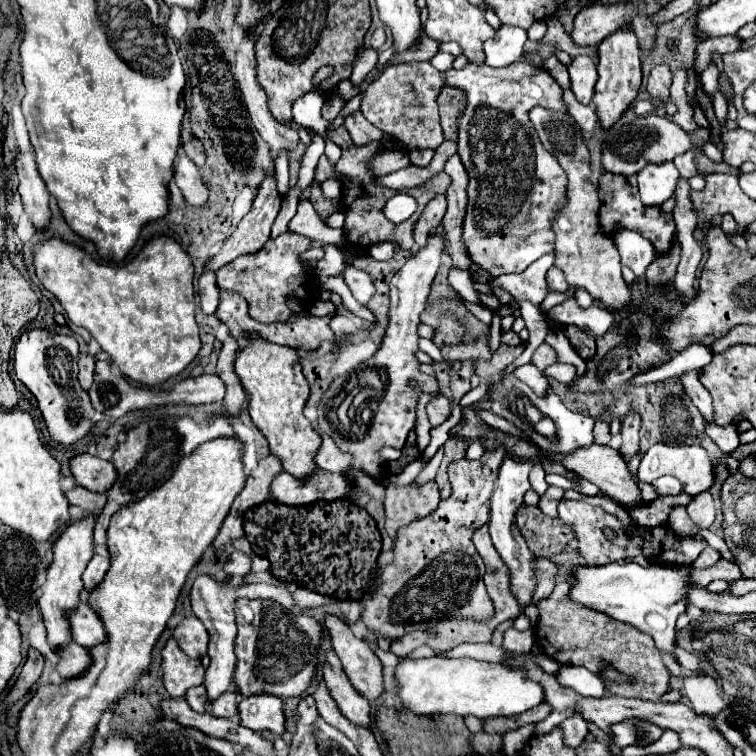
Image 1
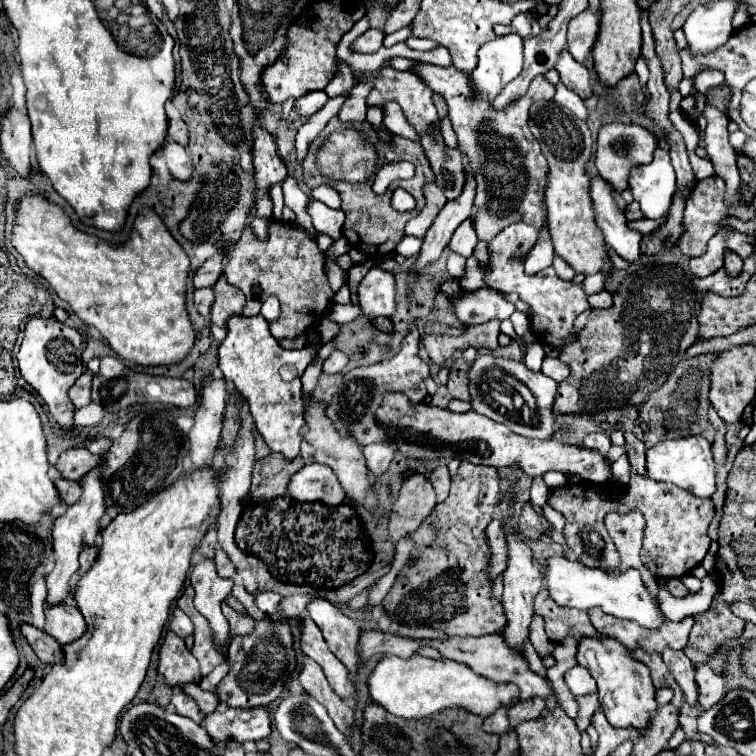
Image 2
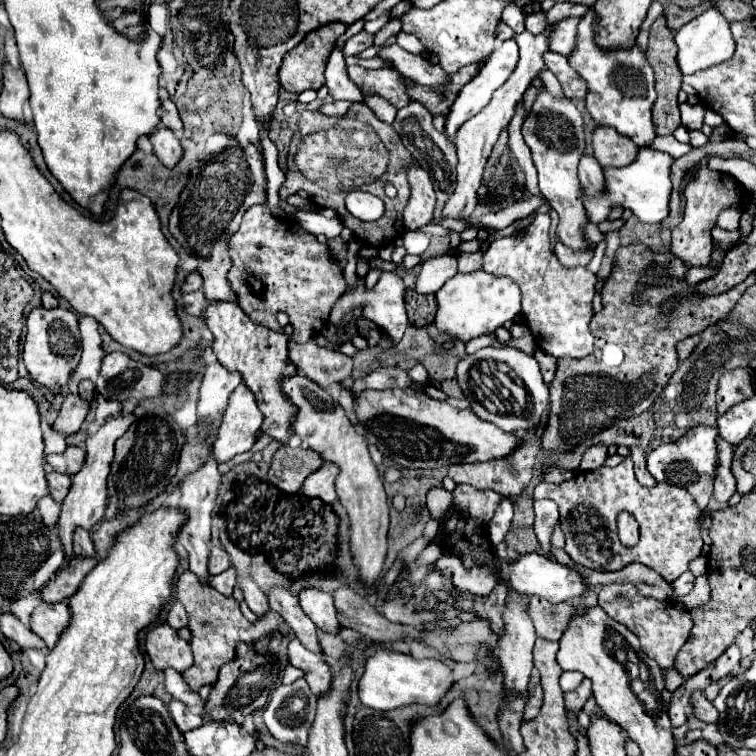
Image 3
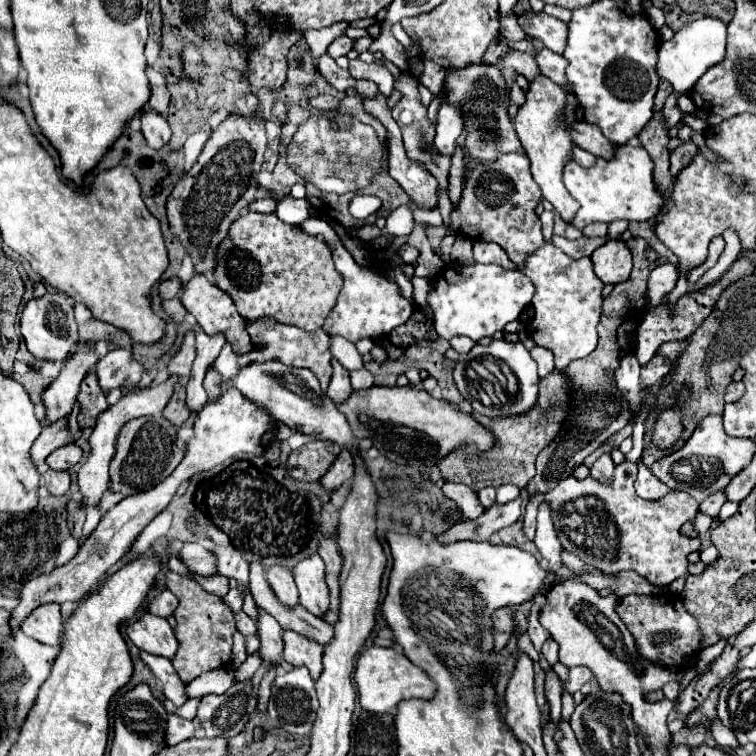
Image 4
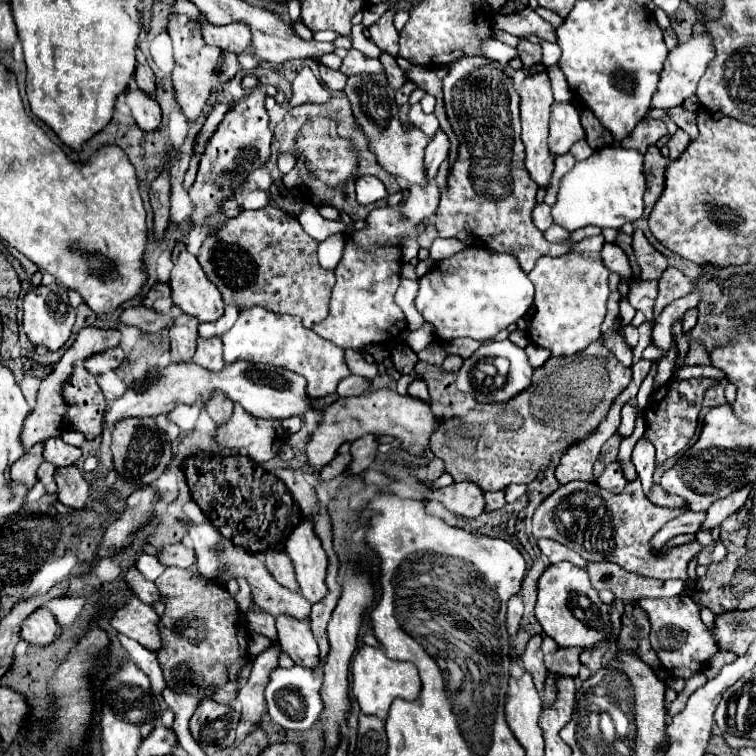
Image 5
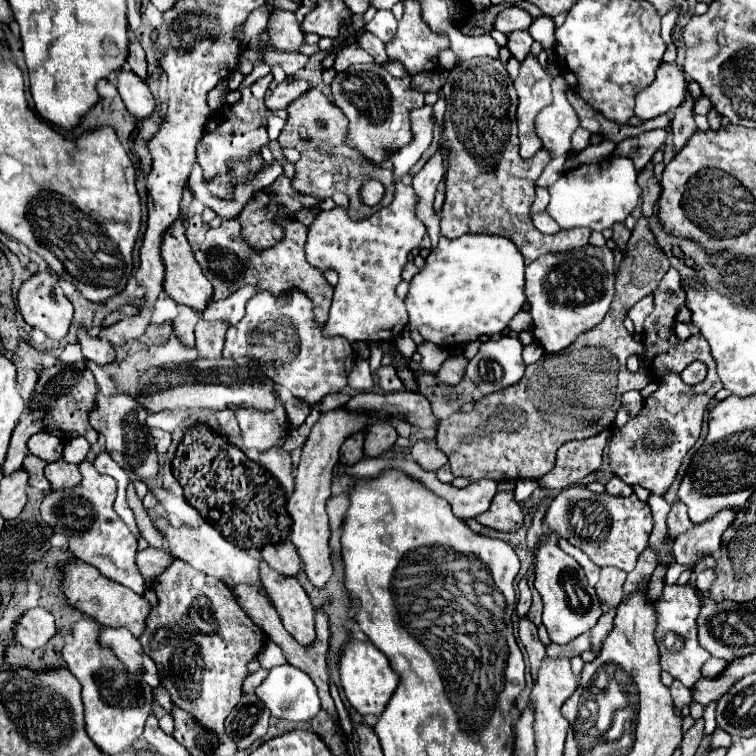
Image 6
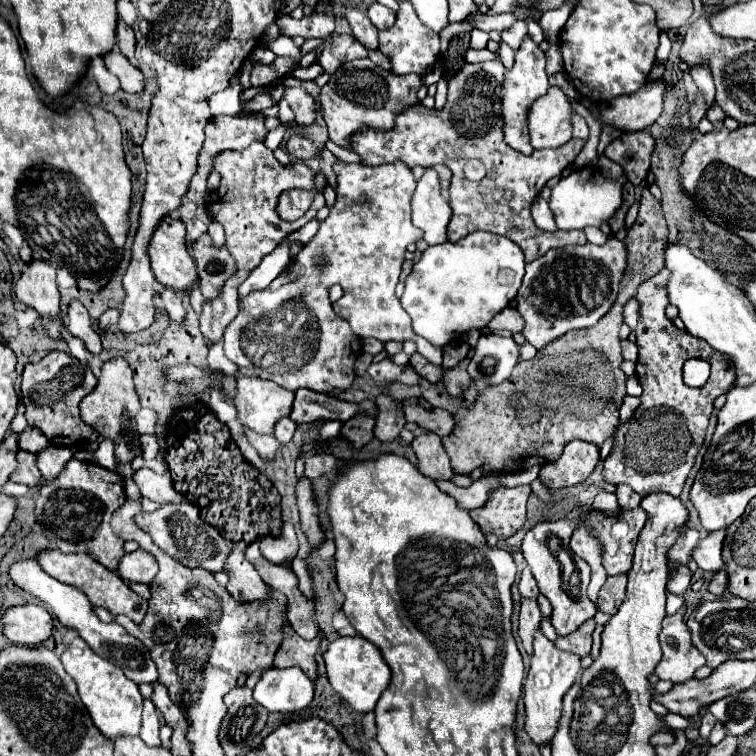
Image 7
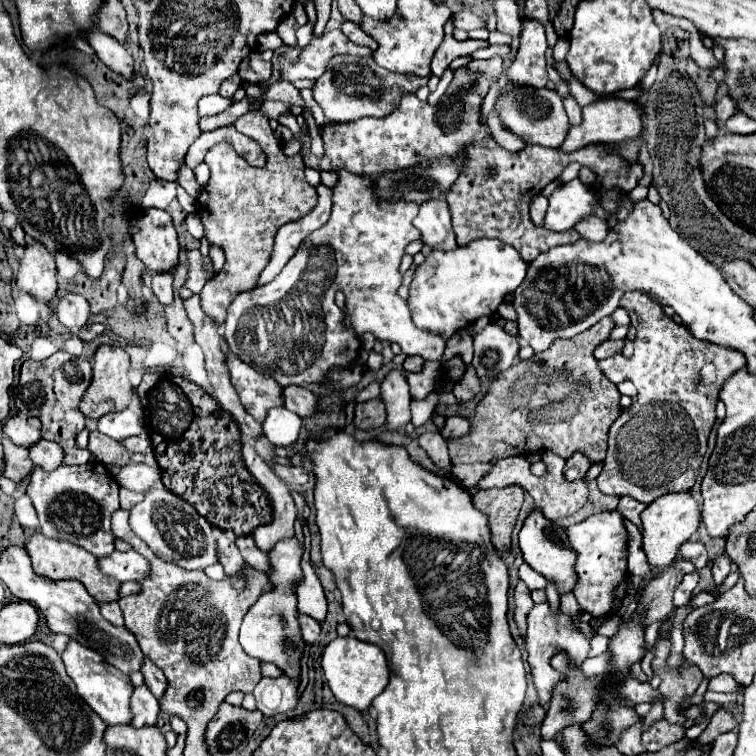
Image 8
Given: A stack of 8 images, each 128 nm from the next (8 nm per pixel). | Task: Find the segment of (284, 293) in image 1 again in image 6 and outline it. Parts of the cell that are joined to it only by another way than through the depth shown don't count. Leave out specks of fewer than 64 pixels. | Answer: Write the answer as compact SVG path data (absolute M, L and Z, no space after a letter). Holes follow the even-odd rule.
M226 220L218 228L208 230L204 242L196 250L196 260L204 272L204 276L212 282L214 294L212 300L224 300L236 288L242 288L244 284L258 284L264 290L270 292L284 292L288 288L300 288L302 292L308 294L308 298L314 302L314 314L318 322L328 320L328 310L332 304L332 288L322 276L320 270L312 268L306 258L304 258L304 244L306 244L306 232L304 224L298 220L282 220L280 224L284 226L286 234L280 244L268 248L266 252L254 252L244 240L240 240L240 224L238 220Z

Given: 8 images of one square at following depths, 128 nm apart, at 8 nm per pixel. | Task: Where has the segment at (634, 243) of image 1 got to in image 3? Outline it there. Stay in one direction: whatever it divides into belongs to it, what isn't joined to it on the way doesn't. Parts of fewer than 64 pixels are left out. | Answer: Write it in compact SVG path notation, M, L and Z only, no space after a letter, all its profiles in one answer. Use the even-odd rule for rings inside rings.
M584 154L580 158L580 166L578 166L578 178L582 182L582 186L586 188L588 194L596 194L600 192L600 188L604 186L604 174L602 174L602 166L598 164L598 160L594 156Z

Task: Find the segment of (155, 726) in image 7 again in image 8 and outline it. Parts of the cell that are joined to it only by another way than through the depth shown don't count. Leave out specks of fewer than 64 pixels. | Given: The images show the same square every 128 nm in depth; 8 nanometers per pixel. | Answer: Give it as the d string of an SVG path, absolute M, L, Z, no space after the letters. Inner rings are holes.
M146 684L136 686L132 692L132 724L134 728L154 726L158 720L158 700L152 696Z

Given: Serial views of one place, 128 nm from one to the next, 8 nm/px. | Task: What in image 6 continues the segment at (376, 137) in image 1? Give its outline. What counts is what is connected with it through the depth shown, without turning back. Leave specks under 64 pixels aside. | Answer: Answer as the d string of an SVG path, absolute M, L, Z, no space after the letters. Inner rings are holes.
M292 80L292 82L282 82L278 84L274 90L268 92L264 104L268 110L278 110L278 108L286 108L292 100L296 100L300 96L300 92L304 94L310 88L310 84L306 80Z

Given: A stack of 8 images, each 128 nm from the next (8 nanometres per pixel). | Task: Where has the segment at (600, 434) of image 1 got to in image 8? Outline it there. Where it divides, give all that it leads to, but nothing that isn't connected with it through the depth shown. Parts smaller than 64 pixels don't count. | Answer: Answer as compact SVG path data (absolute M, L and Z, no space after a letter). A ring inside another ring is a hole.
M628 496L620 498L620 504L618 504L618 510L620 510L634 526L638 526L638 530L642 530L640 514L642 514L644 508L646 508L646 506L644 506L642 502L638 502L638 500L634 500L634 498L628 498Z

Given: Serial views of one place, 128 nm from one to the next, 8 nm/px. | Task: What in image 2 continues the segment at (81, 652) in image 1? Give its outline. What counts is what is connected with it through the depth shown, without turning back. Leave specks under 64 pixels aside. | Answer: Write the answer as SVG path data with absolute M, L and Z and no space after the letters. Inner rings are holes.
M22 622L18 628L44 664L56 664L62 660L62 646L52 636L48 636L44 630L38 630L36 626L26 624L26 622Z

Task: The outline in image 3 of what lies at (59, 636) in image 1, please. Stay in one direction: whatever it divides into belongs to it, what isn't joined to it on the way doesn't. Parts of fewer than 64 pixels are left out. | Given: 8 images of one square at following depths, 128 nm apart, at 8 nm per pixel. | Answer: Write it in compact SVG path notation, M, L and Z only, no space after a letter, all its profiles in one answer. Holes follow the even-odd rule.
M120 412L116 416L110 416L110 418L106 418L102 422L98 432L90 434L88 440L86 440L86 462L84 462L82 470L72 476L72 488L70 488L70 494L66 496L66 500L62 502L62 514L60 514L60 522L58 522L60 524L62 544L64 544L68 556L72 554L72 534L74 534L74 528L82 526L82 528L92 530L104 518L104 508L106 508L106 502L108 502L106 478L108 478L110 464L112 464L112 458L114 458L114 444L126 432L130 422L136 420L136 418L138 416L134 412L130 412L130 414Z

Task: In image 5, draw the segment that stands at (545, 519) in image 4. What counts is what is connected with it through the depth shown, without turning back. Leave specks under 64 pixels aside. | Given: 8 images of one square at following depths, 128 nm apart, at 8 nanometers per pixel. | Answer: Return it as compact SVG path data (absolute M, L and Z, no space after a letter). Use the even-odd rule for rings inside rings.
M540 538L538 540L538 546L542 550L542 554L554 564L554 562L562 562L562 560L568 560L580 568L586 568L590 562L584 560L578 552L572 552L570 548L566 548L564 544L556 542L556 540L550 540L550 538Z

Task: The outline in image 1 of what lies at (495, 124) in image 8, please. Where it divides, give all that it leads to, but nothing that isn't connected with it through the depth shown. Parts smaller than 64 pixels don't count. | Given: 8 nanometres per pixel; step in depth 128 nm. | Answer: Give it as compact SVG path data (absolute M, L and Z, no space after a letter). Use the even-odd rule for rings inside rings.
M536 106L530 112L530 120L540 136L540 142L564 168L568 176L566 204L552 218L552 232L556 234L556 266L566 274L566 282L576 288L586 288L592 298L598 298L608 308L620 308L630 300L630 290L620 272L620 256L612 240L606 238L600 228L600 196L590 182L590 150L588 144L574 122L566 112L552 112L548 108Z

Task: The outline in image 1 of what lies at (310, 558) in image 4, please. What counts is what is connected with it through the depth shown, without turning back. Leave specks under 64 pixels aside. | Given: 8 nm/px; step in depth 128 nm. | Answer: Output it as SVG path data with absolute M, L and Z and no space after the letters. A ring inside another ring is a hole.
M328 614L324 618L324 626L328 628L332 648L338 654L352 686L368 700L376 700L384 690L382 688L382 662L378 660L370 644L362 638L356 638L350 626L334 614Z

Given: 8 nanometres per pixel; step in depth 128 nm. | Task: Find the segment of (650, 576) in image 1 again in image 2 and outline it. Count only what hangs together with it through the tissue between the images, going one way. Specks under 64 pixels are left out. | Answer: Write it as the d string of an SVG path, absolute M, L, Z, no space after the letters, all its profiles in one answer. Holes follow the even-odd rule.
M548 558L542 566L542 578L546 580L546 590L550 598L560 606L570 606L578 610L588 610L592 606L602 608L602 612L616 618L636 620L640 626L658 628L662 624L662 612L654 604L652 596L644 588L638 570L628 572L604 572L600 568L588 568L580 562L570 562L566 558ZM664 650L662 660L670 668L678 686L682 688L684 700L692 708L696 708L698 706L698 686L696 686L696 678L694 678L694 674L696 674L694 664L682 652L674 652L674 650Z

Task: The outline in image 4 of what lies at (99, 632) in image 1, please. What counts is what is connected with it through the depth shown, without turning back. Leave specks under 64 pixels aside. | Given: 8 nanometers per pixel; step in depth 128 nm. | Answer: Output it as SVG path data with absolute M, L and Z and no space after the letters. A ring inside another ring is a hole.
M60 604L38 606L22 622L22 632L42 644L60 644L62 628L64 626L62 626L62 618L60 618Z

